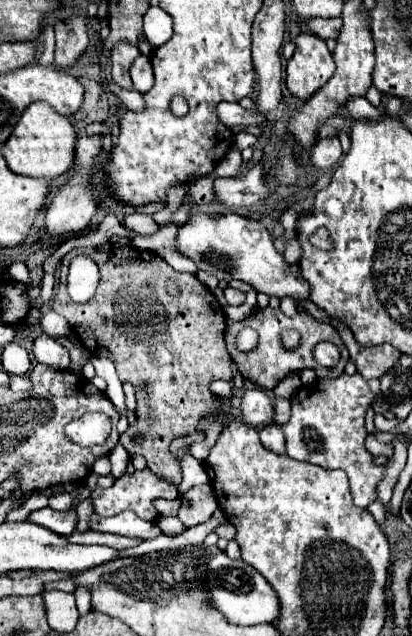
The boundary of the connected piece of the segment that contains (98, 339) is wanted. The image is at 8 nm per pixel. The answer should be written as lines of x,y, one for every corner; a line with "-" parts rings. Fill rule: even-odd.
106,243
96,249
74,249
64,255
58,273
60,279
52,309
68,319
80,345
90,355
114,361
120,381
132,383
136,389
136,421
120,435
120,445
128,455
144,455
148,469
158,473
158,477
180,485
182,469
168,447
172,439
194,433
202,413
216,407
208,383
212,379
234,377
234,367
224,345
224,309
196,275
178,273
156,253
140,251
132,245
-
76,255
90,255
100,267
100,285
88,303
74,303
66,291
68,265
-
168,279
176,279
182,285
180,297
168,295
-
140,431
144,433
144,441
136,445
130,439

